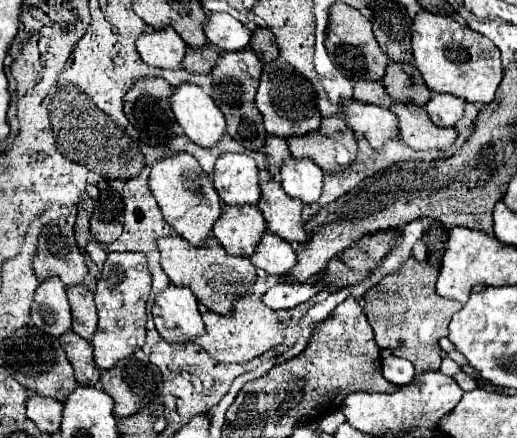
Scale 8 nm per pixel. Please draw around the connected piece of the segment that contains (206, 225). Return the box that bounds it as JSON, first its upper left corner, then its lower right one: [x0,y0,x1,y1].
[150,153,222,247]

